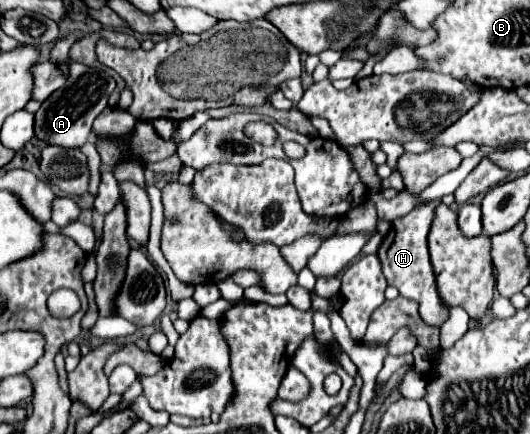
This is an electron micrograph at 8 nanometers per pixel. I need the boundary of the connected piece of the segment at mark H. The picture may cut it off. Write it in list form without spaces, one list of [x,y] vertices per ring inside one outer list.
[[[437,205],[417,207],[409,215],[395,219],[391,223],[391,231],[383,239],[377,255],[381,259],[387,283],[393,285],[393,287],[397,287],[401,297],[407,297],[407,299],[419,303],[419,313],[421,313],[421,317],[423,317],[425,323],[439,327],[449,317],[449,311],[441,303],[441,297],[437,293],[435,275],[433,275],[431,261],[429,261],[429,251],[427,251],[427,235],[429,235],[431,221],[435,217],[435,207]]]

